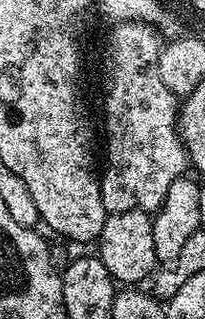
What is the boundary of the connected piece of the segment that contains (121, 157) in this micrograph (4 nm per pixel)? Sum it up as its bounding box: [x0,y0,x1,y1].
[100,21,188,214]

